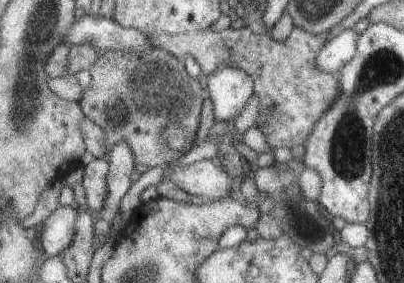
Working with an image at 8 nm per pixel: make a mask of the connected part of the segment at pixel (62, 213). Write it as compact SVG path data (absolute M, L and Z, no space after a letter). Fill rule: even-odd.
M74 205L58 206L42 223L40 246L47 257L63 255L76 239L79 212Z

